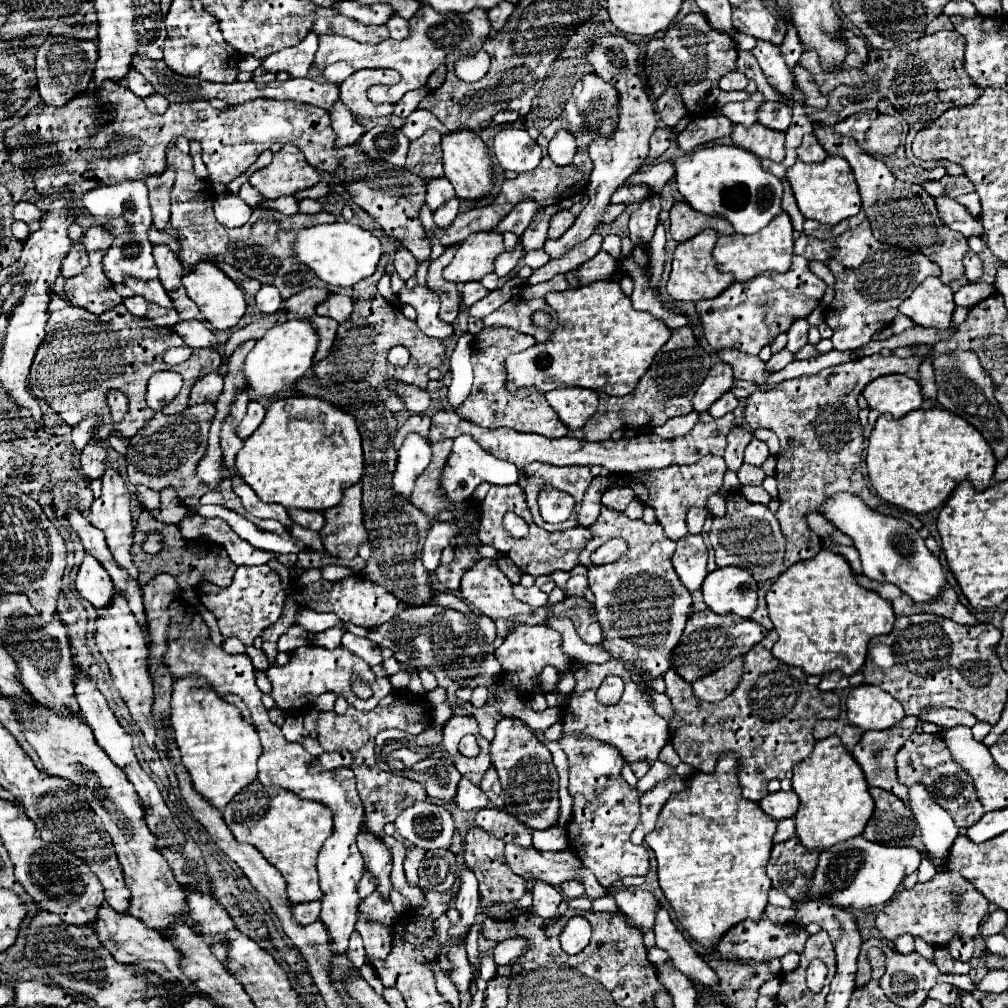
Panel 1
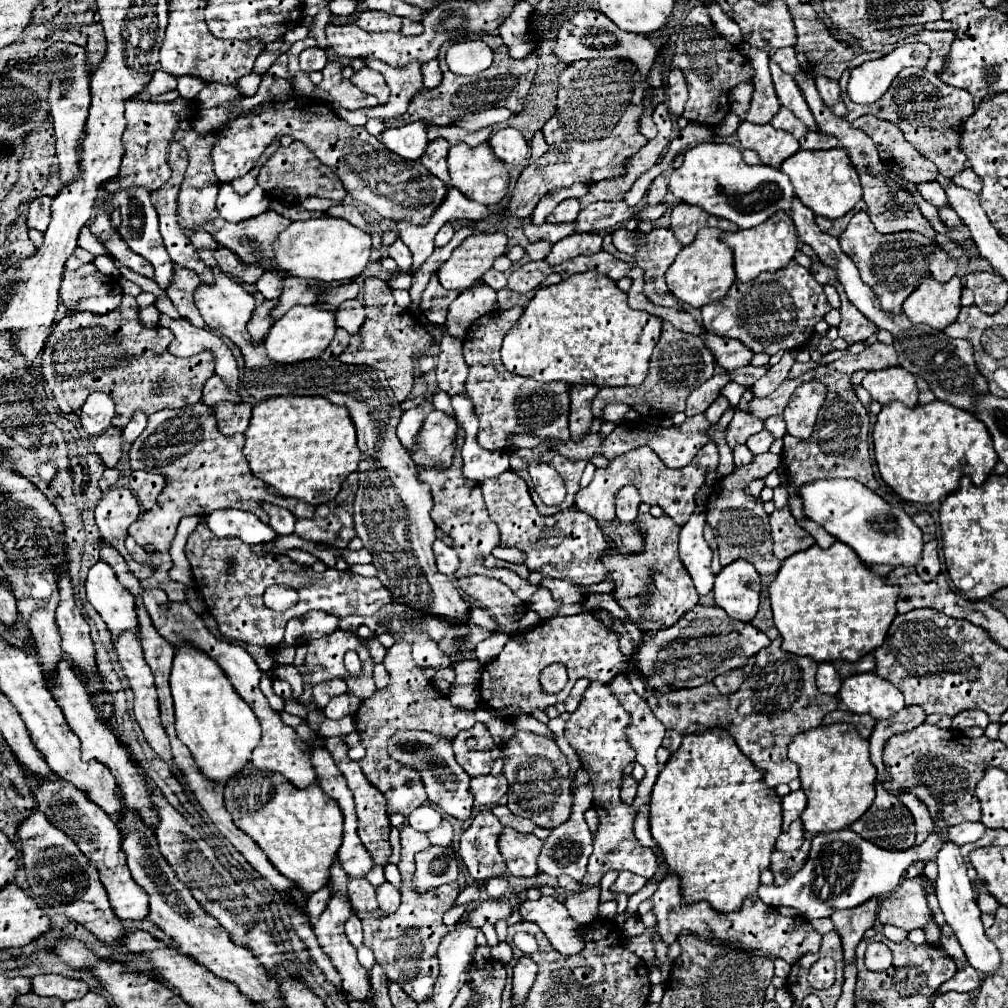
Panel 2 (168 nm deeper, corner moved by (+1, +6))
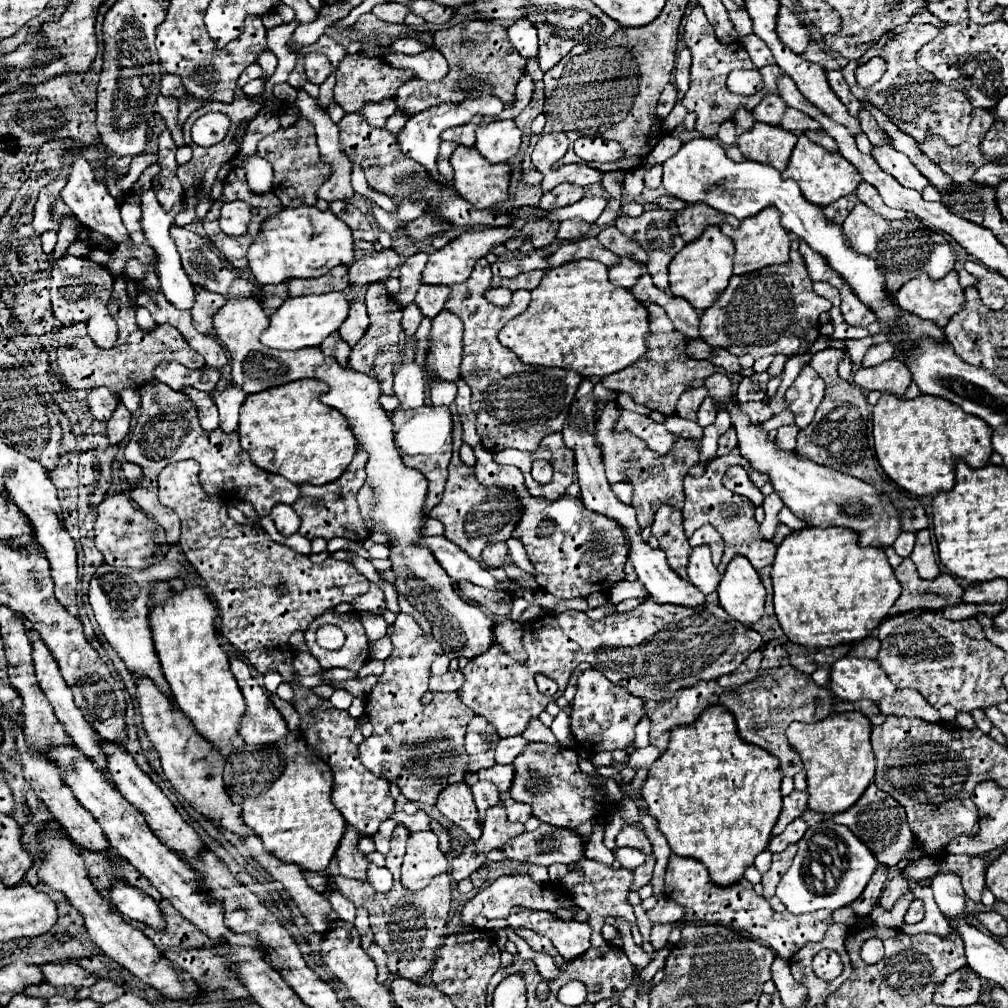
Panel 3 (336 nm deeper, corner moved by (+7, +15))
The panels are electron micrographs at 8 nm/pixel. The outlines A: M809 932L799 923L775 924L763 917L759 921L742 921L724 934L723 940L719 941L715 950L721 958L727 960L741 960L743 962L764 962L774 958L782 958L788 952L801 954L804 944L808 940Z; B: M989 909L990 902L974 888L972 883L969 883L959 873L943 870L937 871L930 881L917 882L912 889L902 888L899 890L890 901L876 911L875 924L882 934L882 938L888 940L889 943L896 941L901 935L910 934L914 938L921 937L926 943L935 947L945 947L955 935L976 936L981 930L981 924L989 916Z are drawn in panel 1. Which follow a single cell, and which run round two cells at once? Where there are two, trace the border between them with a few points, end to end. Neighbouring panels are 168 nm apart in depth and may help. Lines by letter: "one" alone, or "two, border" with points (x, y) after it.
A: one
B: one

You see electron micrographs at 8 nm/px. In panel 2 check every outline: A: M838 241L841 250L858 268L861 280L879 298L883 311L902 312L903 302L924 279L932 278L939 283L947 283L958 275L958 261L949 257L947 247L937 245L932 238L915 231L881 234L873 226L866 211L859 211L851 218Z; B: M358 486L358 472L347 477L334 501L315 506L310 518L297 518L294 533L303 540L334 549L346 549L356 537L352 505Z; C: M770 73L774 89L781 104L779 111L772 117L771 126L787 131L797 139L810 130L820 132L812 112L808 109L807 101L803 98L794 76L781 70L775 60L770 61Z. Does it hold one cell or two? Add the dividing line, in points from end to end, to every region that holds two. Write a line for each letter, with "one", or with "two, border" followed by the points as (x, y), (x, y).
A: one
B: one
C: two, border (781, 106), (788, 108), (809, 130)

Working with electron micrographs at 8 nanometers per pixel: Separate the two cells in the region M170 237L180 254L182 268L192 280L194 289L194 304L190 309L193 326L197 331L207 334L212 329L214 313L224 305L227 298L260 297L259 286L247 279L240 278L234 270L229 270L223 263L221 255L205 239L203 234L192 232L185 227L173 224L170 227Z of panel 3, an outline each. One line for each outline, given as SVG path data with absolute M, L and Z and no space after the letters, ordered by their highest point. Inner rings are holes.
M173 224L170 227L170 237L179 251L182 268L192 280L192 285L200 284L203 288L216 292L216 294L222 294L227 298L260 297L259 286L254 282L247 281L247 279L240 278L236 271L229 270L223 263L221 255L214 250L203 234Z
M200 284L193 285L194 304L190 309L193 326L197 331L207 334L212 329L214 313L224 305L227 297L211 292Z

